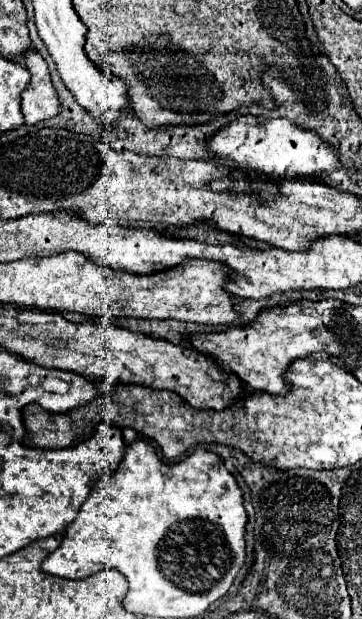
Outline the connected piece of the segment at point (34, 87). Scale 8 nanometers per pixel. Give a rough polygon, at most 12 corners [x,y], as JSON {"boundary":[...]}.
{"boundary":[[36,50],[24,52],[30,82],[22,92],[26,124],[60,112],[48,64]]}

